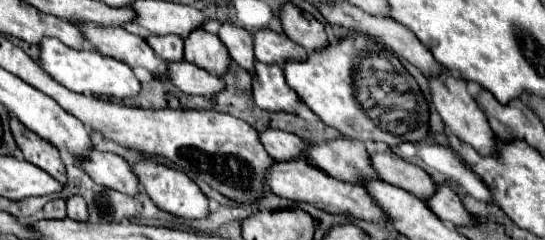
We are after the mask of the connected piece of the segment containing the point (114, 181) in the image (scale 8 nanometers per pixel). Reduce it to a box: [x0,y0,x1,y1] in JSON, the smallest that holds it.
[76,149,138,195]

